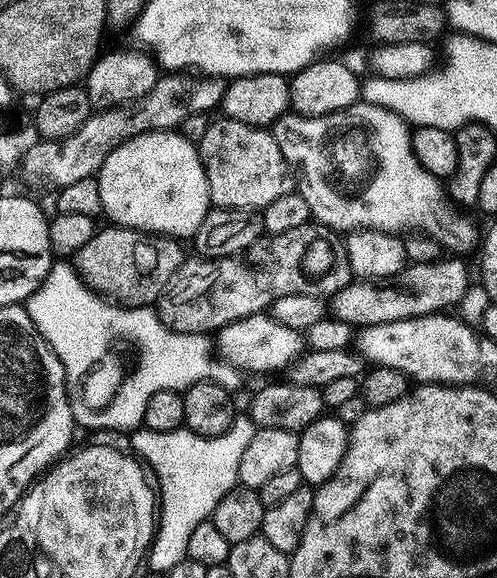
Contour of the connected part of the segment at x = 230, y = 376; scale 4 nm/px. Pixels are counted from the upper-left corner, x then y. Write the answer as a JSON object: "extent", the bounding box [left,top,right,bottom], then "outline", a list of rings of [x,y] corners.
{"extent":[26,263,241,434],"outline":[[[53,263],[44,281],[36,287],[34,294],[28,296],[26,307],[30,318],[35,322],[36,328],[42,334],[42,338],[52,347],[52,352],[62,362],[62,366],[64,367],[64,383],[68,385],[68,401],[72,407],[72,418],[79,427],[81,424],[84,428],[105,428],[108,432],[125,432],[125,434],[128,434],[143,425],[144,415],[146,414],[146,402],[150,402],[150,398],[154,398],[154,394],[158,394],[158,390],[170,390],[171,392],[183,394],[190,386],[200,384],[203,380],[209,380],[211,384],[221,384],[222,387],[229,390],[236,390],[236,387],[240,384],[241,373],[237,369],[233,368],[230,364],[225,364],[219,358],[213,358],[212,360],[210,356],[210,354],[212,355],[210,340],[205,333],[175,332],[167,328],[160,321],[159,315],[151,307],[125,308],[115,302],[109,302],[105,297],[96,295],[91,288],[87,288],[71,263]]]}

